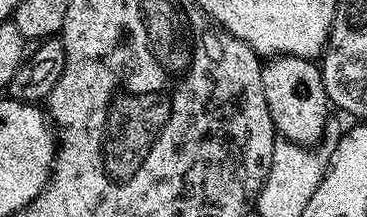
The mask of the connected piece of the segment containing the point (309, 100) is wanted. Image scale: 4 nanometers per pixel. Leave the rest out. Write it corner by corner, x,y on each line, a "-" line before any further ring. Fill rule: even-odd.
296,55
268,58
263,63
261,85
265,85
265,105
269,105
269,117
273,117
276,132
294,143
315,144
327,127
329,112
320,64

